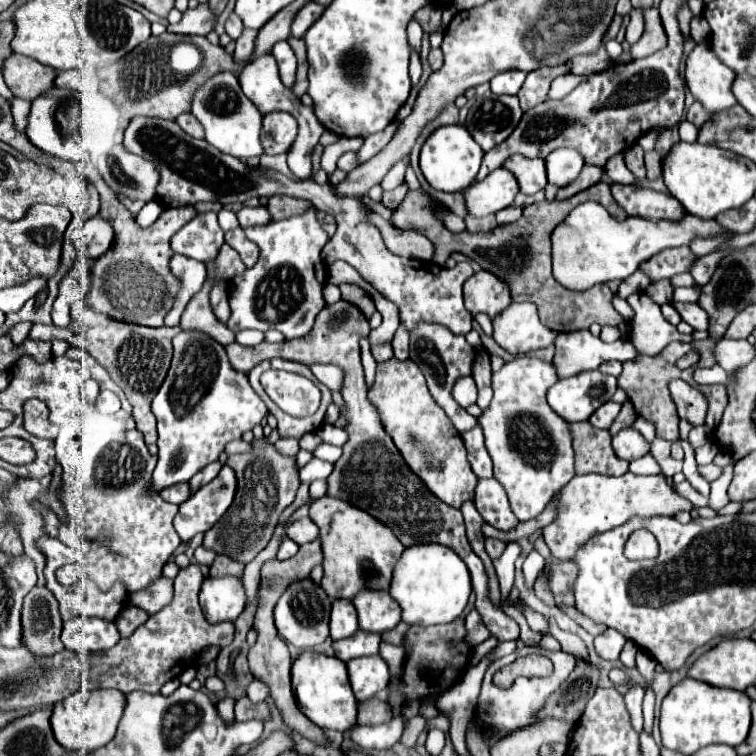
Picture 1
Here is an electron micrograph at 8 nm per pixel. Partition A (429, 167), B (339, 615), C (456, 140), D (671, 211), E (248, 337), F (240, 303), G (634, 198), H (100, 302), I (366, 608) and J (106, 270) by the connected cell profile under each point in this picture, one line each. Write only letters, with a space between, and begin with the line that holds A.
A C
B
D G
E
F
H J
I

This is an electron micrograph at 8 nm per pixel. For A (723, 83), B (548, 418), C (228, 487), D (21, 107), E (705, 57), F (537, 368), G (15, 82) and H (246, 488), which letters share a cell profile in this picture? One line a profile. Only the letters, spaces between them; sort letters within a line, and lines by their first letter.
A E
B F
C
D
G
H

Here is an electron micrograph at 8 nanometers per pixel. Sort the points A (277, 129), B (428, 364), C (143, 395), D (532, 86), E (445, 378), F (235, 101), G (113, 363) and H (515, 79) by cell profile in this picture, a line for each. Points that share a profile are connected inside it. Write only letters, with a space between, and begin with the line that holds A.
A
B E
C G
D
F
H

